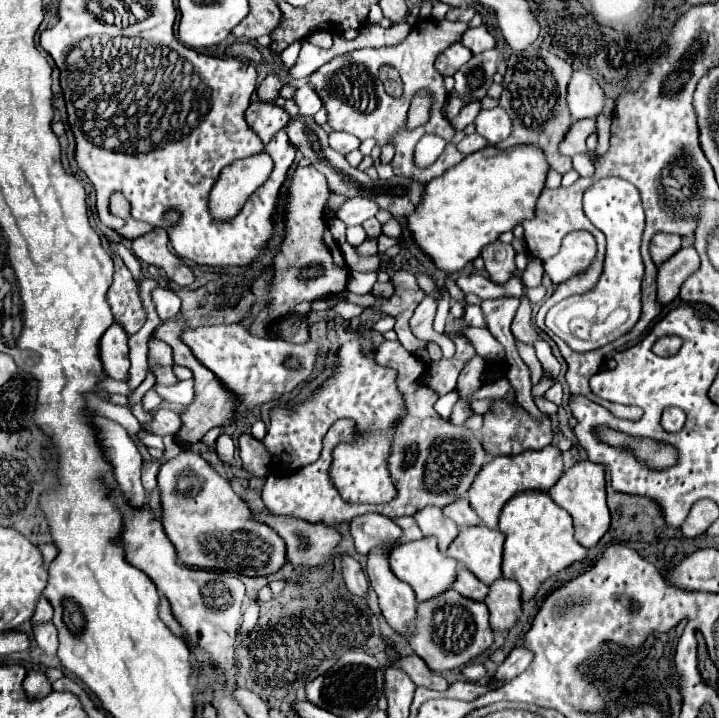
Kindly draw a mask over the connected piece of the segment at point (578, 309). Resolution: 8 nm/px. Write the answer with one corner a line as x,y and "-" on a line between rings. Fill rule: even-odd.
615,177
599,179
585,191
583,209
589,221
597,229
601,229
607,237
607,255
603,273
591,291
567,297
565,301
557,303
547,313
545,319
547,329
551,329
557,337
561,337
577,353
587,353
591,349
605,347
613,343
617,337
629,332
629,327
637,323
637,317
641,315
641,277
643,277
643,261
639,255
639,245
645,227
645,215
637,187

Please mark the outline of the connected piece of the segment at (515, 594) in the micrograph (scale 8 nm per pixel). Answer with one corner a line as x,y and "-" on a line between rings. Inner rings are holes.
499,577
489,585
489,593
485,597
485,605
489,609
489,621
495,631
507,631
515,625
521,615
521,593
515,581

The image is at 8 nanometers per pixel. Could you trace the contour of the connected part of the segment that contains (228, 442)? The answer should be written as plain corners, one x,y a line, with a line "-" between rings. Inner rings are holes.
222,433
215,442
215,452
222,462
230,465
233,472
238,471
234,460
235,448
233,439
226,433

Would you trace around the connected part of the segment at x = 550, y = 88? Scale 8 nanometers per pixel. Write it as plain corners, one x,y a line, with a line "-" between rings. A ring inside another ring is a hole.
525,49
509,55
507,71
503,77
503,95
499,99
499,105
509,113
513,121
513,131
497,147
509,149
515,145
531,143
543,149
551,169
555,169
561,175
571,171
573,165
569,157
557,151
557,145
563,141
569,125
573,123
565,103
565,89
567,89
567,81
571,79
571,73
573,69
569,63
565,63
563,59
555,57
545,49

